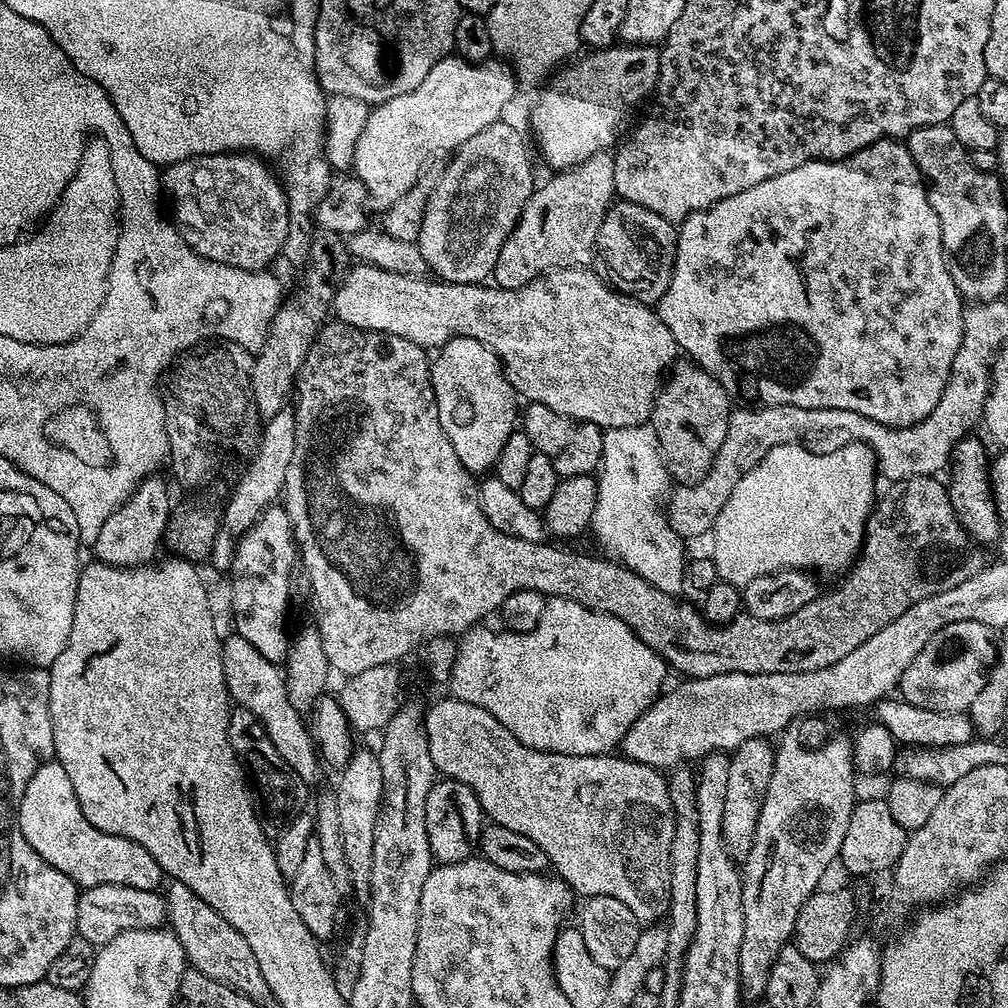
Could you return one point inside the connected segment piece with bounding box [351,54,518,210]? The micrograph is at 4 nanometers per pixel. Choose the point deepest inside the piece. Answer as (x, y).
(457, 98)

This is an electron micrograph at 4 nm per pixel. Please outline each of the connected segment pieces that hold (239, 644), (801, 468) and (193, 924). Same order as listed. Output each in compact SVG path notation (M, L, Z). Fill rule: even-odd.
M235 634L229 636L229 640L227 637L223 641L220 650L229 697L235 703L237 700L250 715L260 719L260 724L264 727L261 728L263 735L278 750L282 762L286 762L286 766L290 766L290 770L294 770L298 778L312 782L320 768L322 769L322 761L312 740L309 725L302 714L294 710L294 706L290 706L288 685L283 671L268 658L262 658L262 654L258 654L258 650L254 650L254 646L246 642L246 638Z
M799 442L774 446L744 473L738 486L734 486L726 506L722 506L710 533L710 559L717 569L722 570L723 579L737 586L749 584L754 578L780 569L807 570L816 564L816 524L844 524L844 532L848 532L848 524L867 525L864 492L878 492L876 480L876 456L866 444L853 442L833 452L815 452Z
M172 880L169 885L168 892L166 891L166 920L182 946L185 961L195 971L230 986L235 992L257 1002L263 1002L264 999L267 1001L270 993L266 978L262 978L258 961L254 959L246 938L242 938L242 934L238 934L238 930L234 930L234 926L230 926L230 922L226 922L218 910L214 910L214 906L198 898L190 886L177 880Z

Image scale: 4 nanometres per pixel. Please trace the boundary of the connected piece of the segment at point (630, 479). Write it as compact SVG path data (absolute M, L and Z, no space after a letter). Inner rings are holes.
M651 423L607 429L602 450L604 457L596 481L600 504L594 506L590 532L602 547L620 548L619 559L625 568L662 586L666 592L680 594L686 588L686 540L674 531L662 511L662 501L670 492L670 477L656 431ZM640 548L664 548L664 564Z

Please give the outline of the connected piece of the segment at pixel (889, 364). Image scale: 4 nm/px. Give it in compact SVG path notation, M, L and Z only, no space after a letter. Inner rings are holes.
M896 138L879 140L844 160L811 160L786 174L766 178L742 194L734 194L719 200L701 212L690 214L679 225L676 238L676 261L672 267L670 286L658 301L658 311L666 330L674 334L677 349L693 364L706 369L720 381L729 397L741 396L741 401L756 406L789 404L803 408L829 408L830 410L854 410L879 424L891 428L905 428L922 422L948 385L950 366L958 346L962 342L962 322L965 301L960 295L954 278L946 266L942 250L942 226L938 226L938 214L928 201L928 189L920 167L914 162L907 143Z

